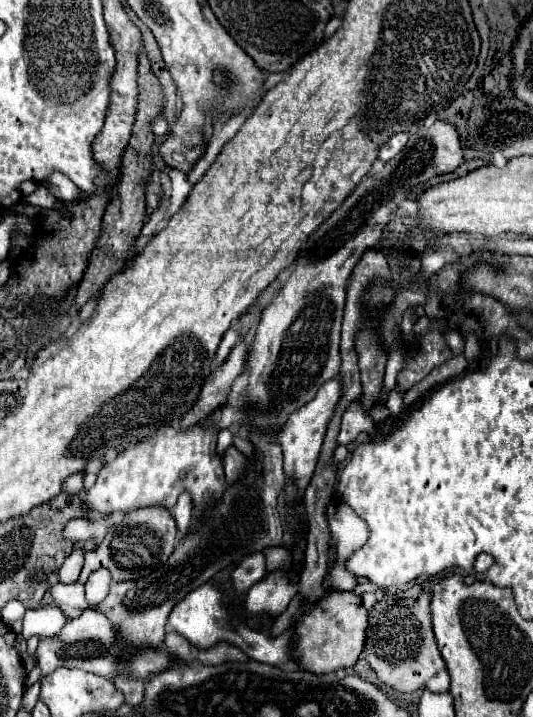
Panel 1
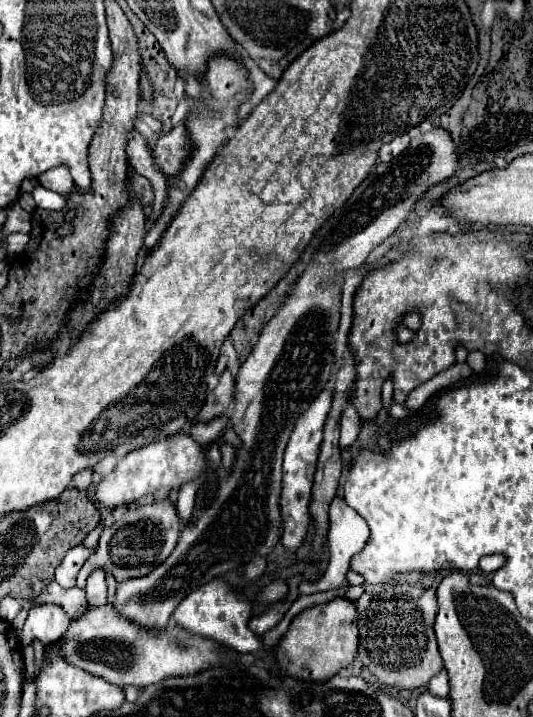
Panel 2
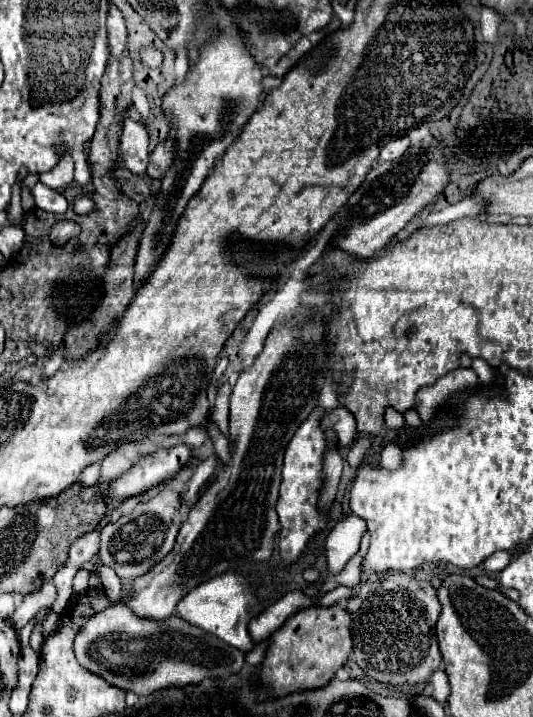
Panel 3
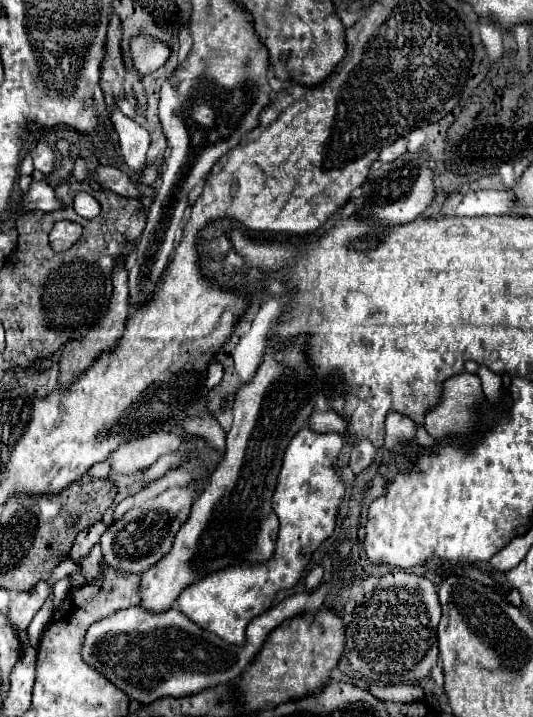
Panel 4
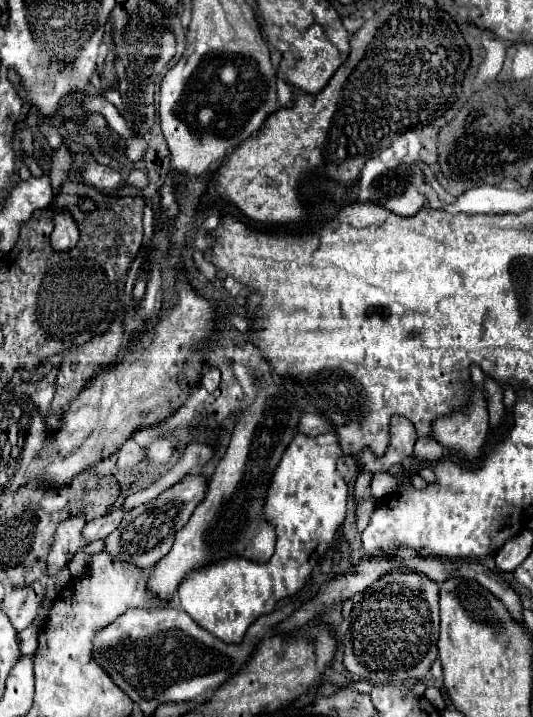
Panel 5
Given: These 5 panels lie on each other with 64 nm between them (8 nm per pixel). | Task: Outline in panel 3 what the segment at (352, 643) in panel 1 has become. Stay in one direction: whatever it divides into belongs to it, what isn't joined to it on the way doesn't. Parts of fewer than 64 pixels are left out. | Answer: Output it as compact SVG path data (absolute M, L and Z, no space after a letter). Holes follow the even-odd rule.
M340 604L330 608L310 606L296 612L286 624L272 634L272 642L262 662L260 678L268 684L270 696L286 696L286 692L298 692L298 688L322 688L326 686L338 668L342 668L352 652L352 616Z

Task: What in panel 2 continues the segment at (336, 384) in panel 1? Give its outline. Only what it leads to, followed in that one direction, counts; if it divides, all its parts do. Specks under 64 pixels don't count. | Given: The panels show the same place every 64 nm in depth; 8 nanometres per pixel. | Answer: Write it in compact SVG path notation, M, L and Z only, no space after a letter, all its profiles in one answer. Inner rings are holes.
M322 390L318 398L310 404L310 408L298 416L294 430L290 434L290 440L284 450L284 478L282 478L282 498L280 498L280 508L282 508L282 518L284 518L284 534L282 534L282 544L288 550L296 550L308 530L308 500L310 500L310 488L312 488L312 478L316 470L316 460L320 452L320 442L322 442L322 432L324 432L324 422L330 412L334 398L334 390Z

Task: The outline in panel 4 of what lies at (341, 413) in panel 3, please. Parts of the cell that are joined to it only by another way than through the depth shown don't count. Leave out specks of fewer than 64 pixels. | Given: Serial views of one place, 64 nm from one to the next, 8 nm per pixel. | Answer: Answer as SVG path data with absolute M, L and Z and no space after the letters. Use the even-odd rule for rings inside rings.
M312 412L310 416L310 428L314 432L338 432L342 438L348 438L348 426L346 426L346 418L340 416L338 412Z

